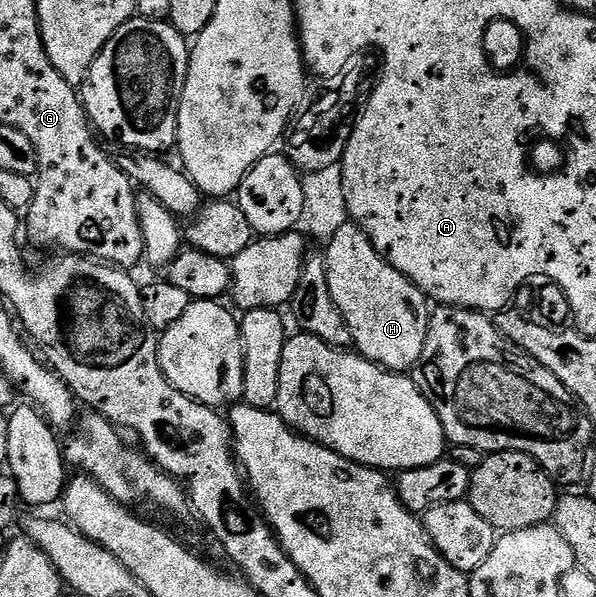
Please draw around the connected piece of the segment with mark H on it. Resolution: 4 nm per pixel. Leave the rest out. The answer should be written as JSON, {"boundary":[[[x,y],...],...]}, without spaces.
{"boundary":[[[344,224],[327,241],[326,247],[324,261],[328,267],[330,294],[342,310],[355,351],[388,372],[404,374],[415,369],[428,333],[430,301],[424,291],[394,270],[357,224]]]}

